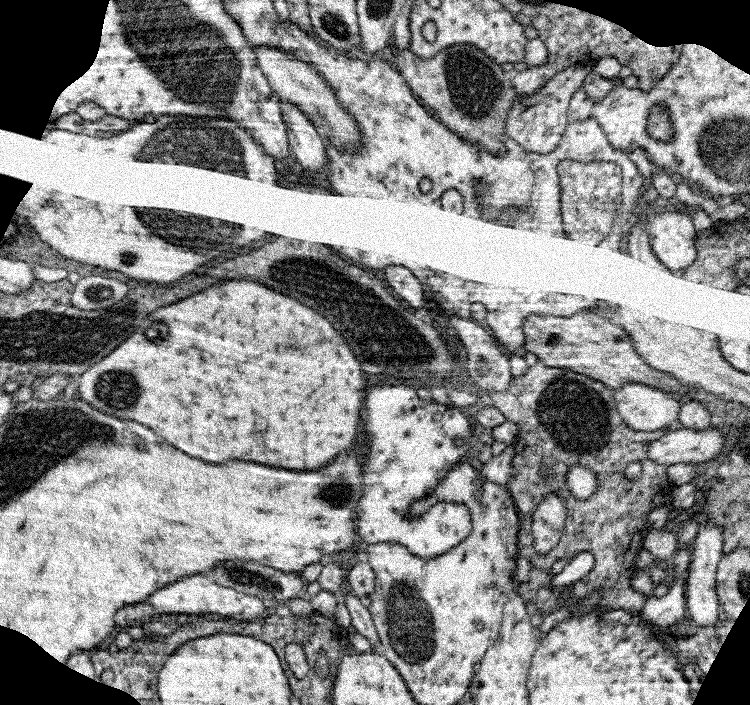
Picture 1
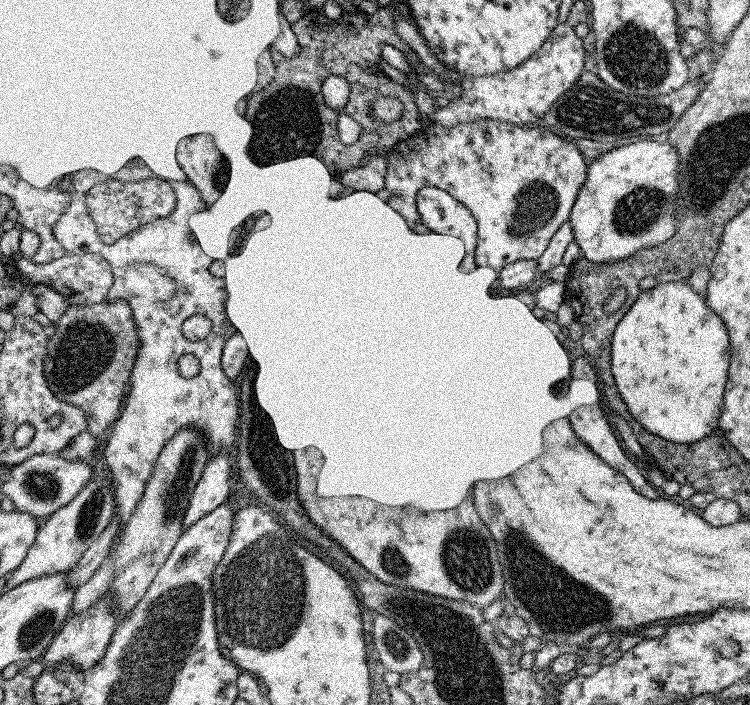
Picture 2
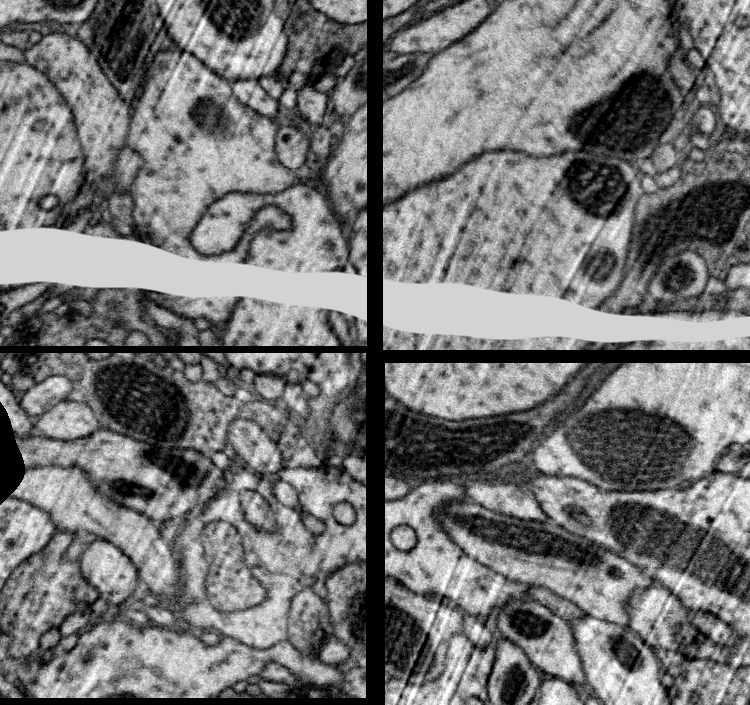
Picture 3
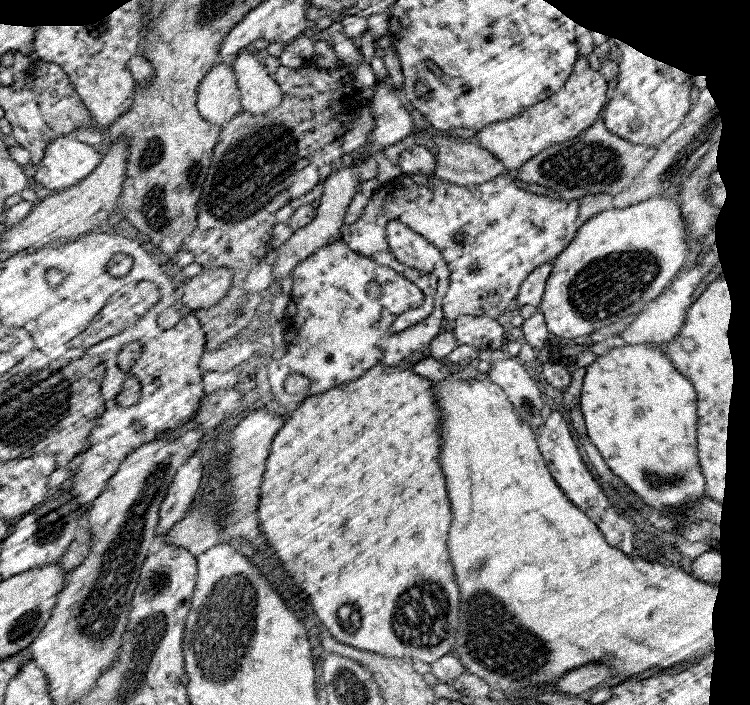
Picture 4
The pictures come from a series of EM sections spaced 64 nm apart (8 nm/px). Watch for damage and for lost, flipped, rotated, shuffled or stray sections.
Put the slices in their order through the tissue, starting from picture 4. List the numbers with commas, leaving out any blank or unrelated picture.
4, 3, 2, 1

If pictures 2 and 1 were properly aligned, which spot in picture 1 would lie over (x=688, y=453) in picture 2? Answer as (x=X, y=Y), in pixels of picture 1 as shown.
(x=150, y=676)

